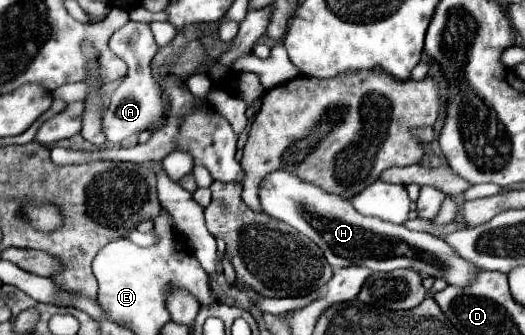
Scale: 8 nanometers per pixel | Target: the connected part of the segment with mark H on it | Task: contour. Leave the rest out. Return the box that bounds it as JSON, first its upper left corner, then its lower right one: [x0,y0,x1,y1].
[258,171,478,287]

